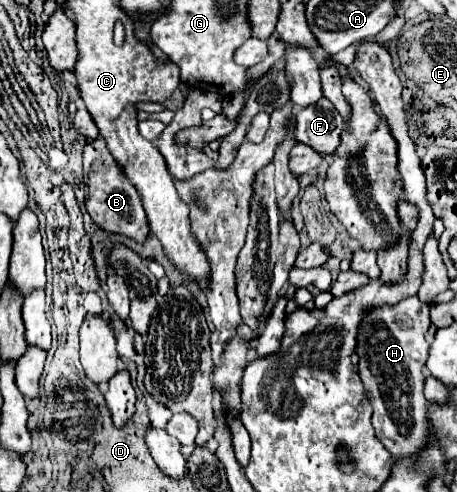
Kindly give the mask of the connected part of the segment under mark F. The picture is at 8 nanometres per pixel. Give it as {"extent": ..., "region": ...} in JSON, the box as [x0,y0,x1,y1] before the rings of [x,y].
{"extent":[295,98,343,154],"region":[[[323,98],[317,104],[311,104],[297,112],[295,116],[295,140],[307,144],[319,154],[333,154],[339,146],[343,134],[343,118],[333,108],[333,104]]]}

